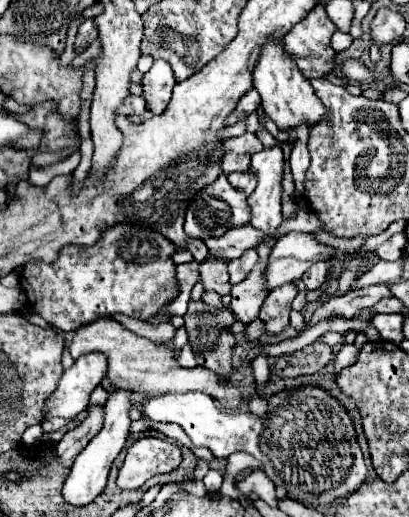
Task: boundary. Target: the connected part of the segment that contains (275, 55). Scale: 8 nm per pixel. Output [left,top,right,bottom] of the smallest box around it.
[252,37,326,131]

